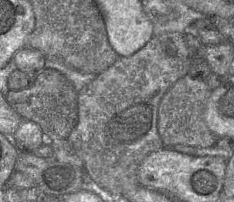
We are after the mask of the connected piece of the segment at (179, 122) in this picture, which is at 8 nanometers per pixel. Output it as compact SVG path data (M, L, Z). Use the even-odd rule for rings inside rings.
M186 74L179 78L164 94L158 107L158 133L164 147L186 145L193 147L213 147L216 136L203 120L203 112L211 90L204 80Z

